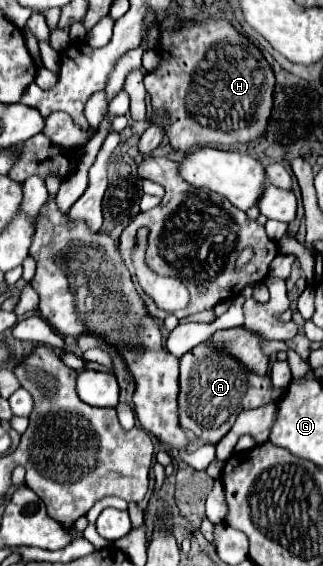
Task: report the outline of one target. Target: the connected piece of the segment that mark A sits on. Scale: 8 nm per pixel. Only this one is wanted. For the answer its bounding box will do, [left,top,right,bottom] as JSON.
[179,343,289,445]

